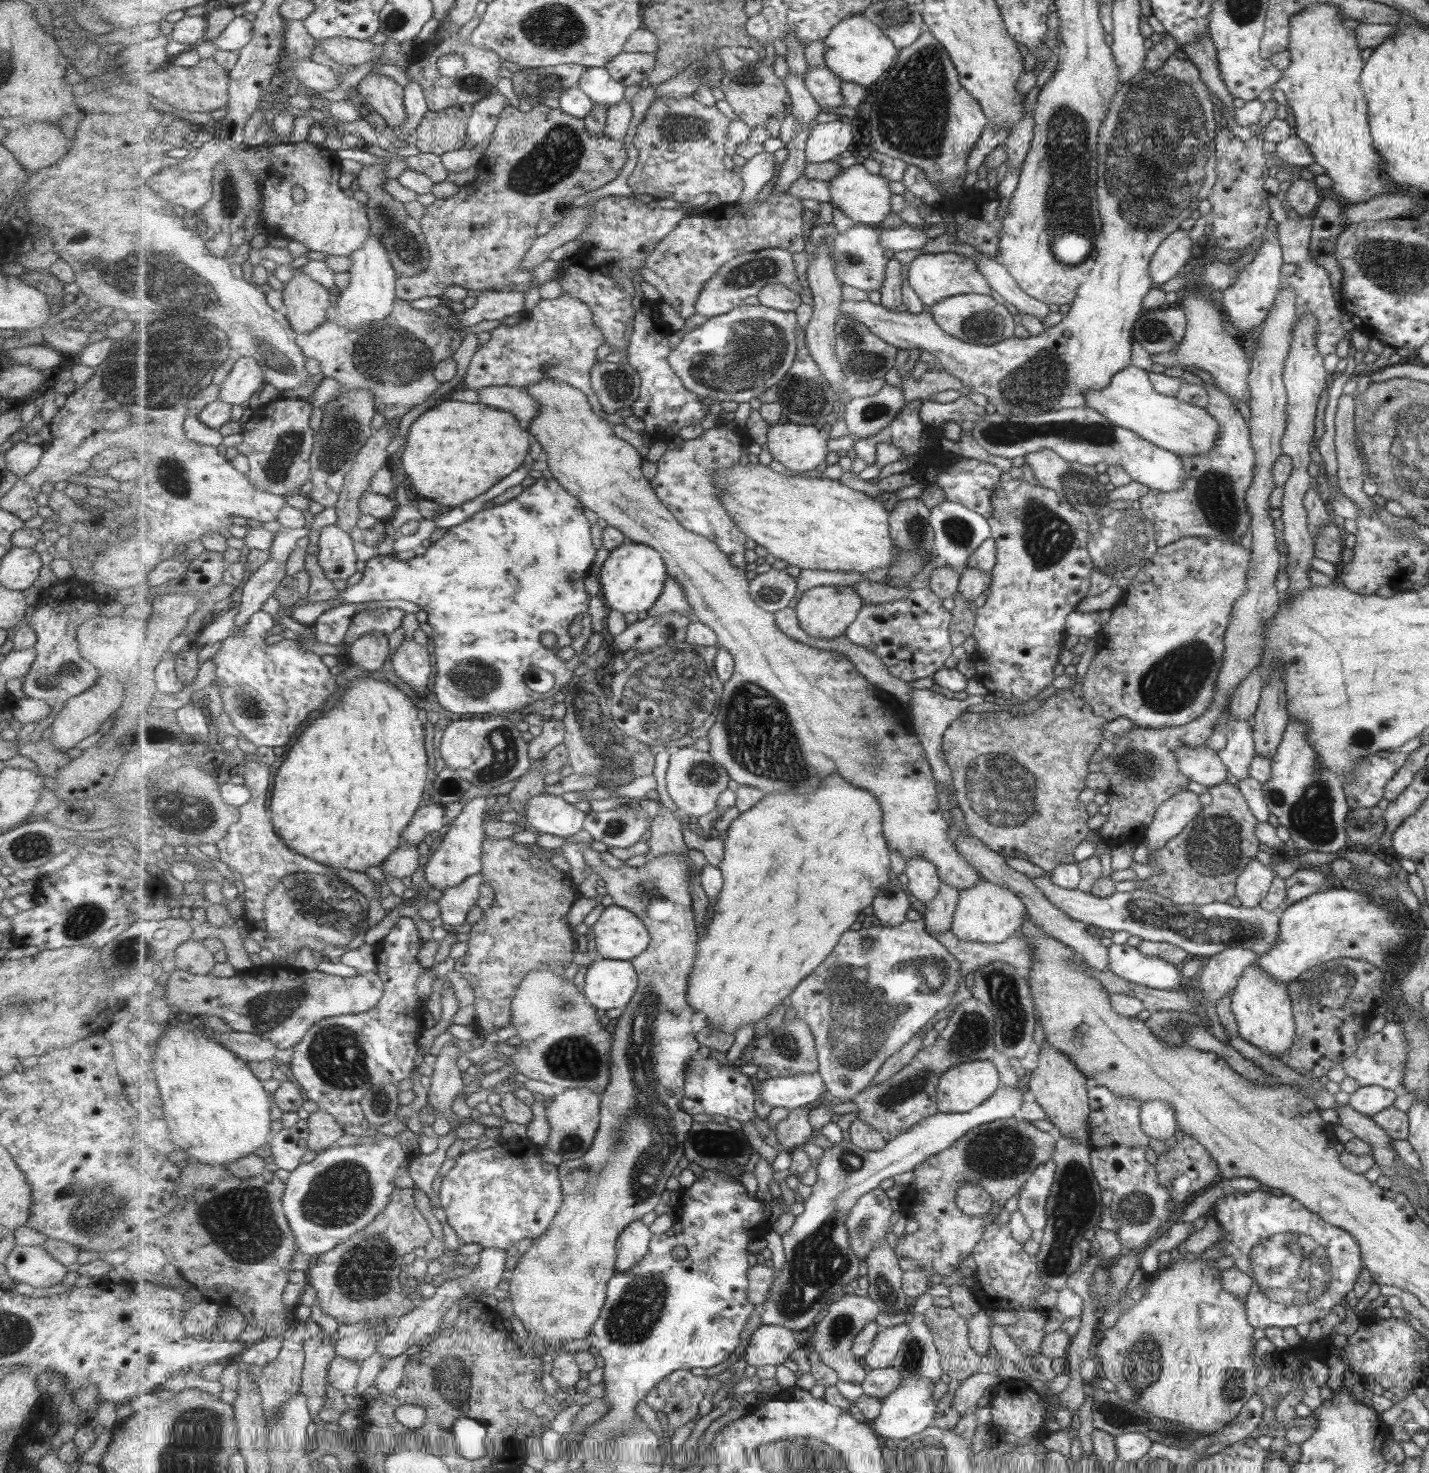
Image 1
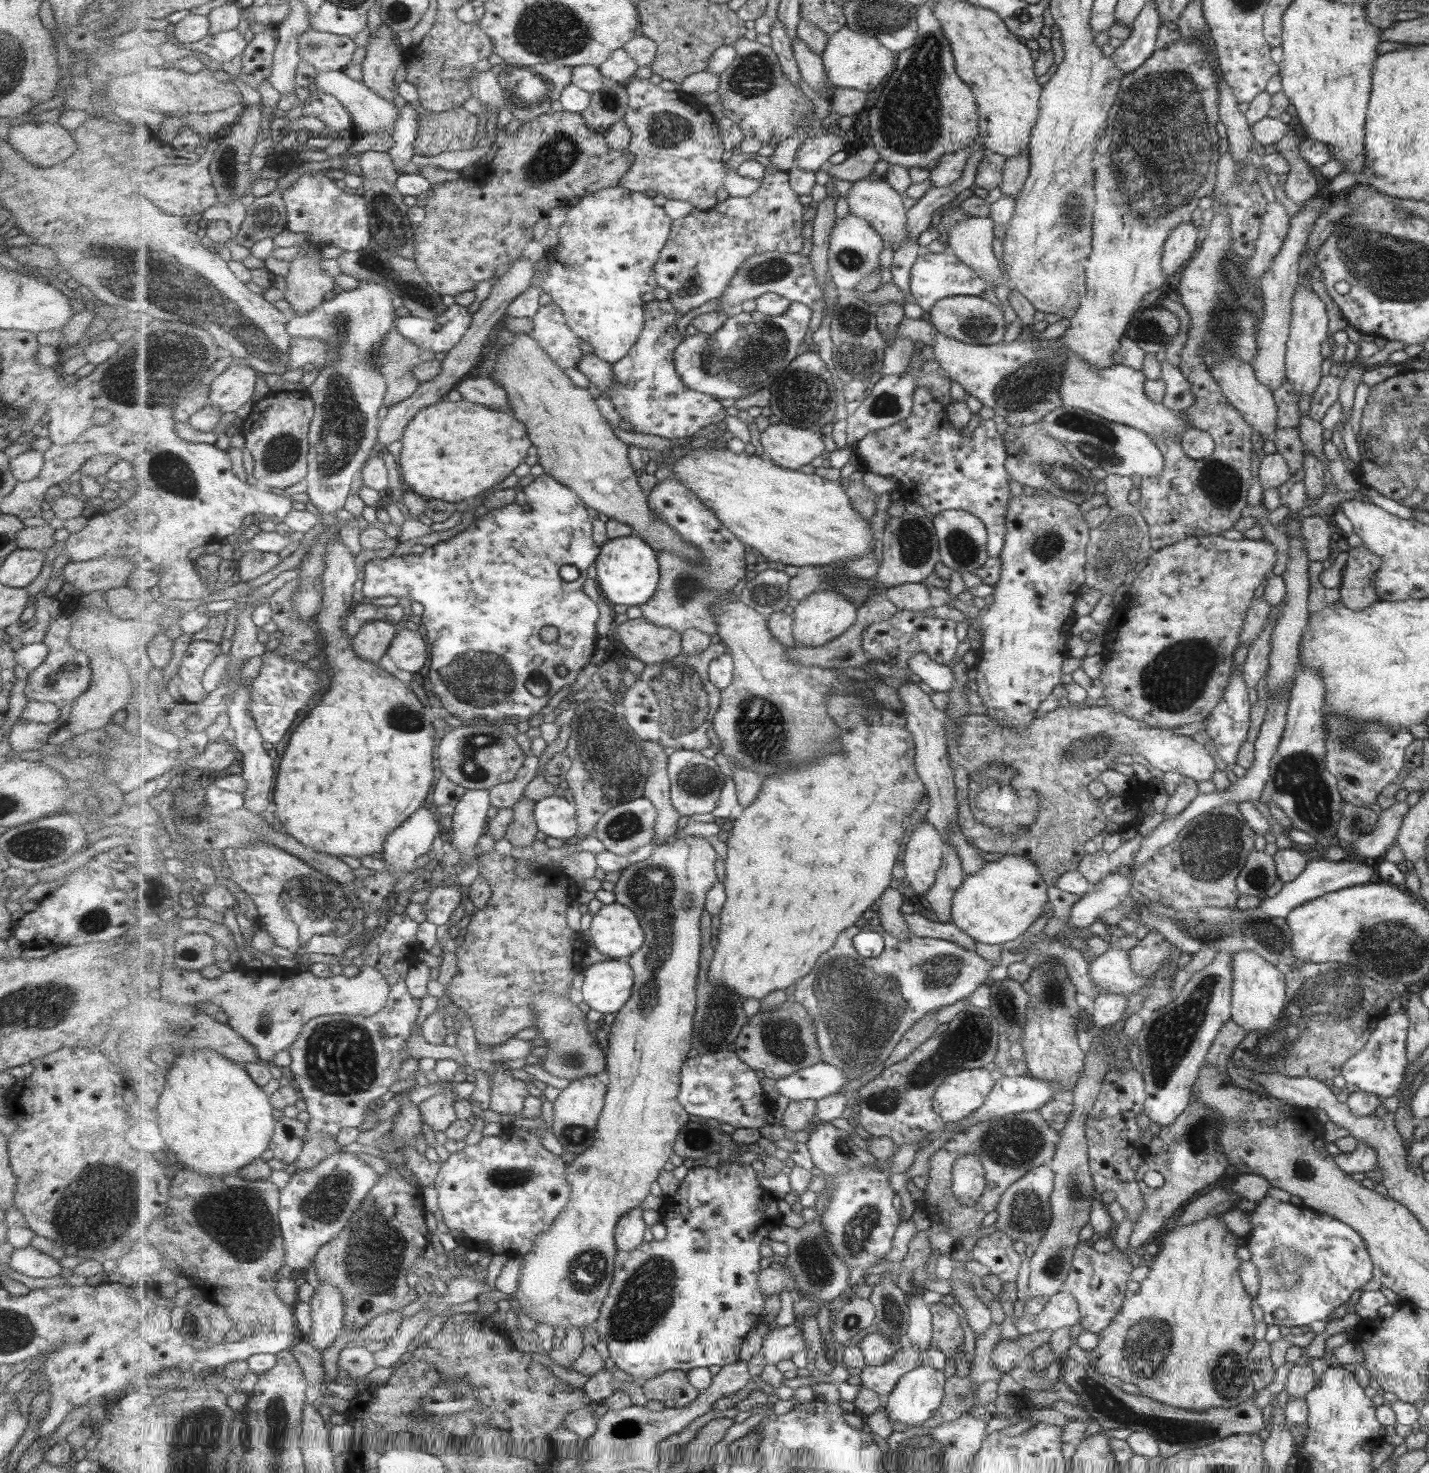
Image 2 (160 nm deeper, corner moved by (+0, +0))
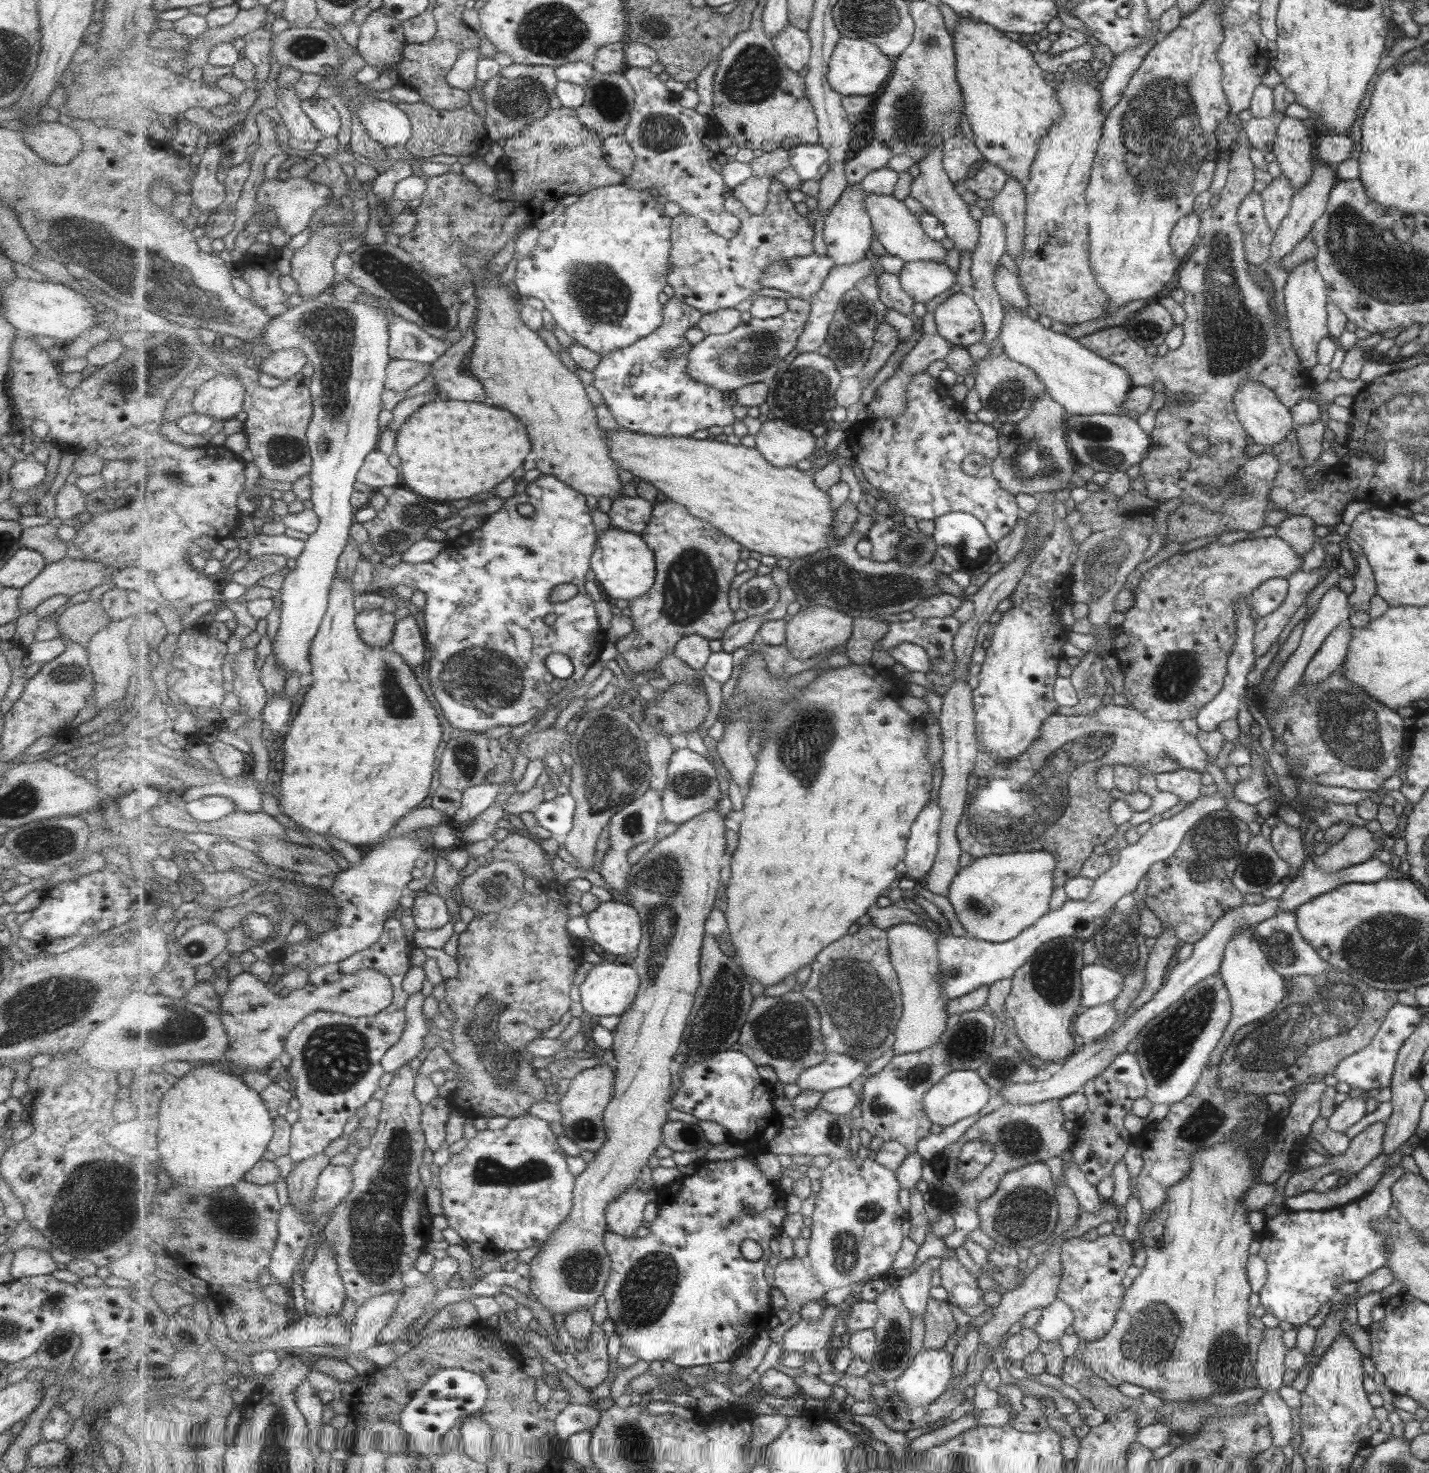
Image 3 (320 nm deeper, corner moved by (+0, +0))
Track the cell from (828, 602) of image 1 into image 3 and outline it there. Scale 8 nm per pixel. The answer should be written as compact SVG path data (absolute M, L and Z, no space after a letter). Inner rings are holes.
M805 607L787 623L785 644L792 651L793 658L807 660L822 654L827 654L839 646L845 646L853 632L854 618L843 611L833 610L831 607Z

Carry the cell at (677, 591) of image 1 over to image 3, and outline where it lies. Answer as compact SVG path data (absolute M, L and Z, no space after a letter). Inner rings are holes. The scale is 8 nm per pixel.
M671 499L655 502L653 521L640 536L655 551L656 581L649 594L629 602L634 629L615 642L615 647L633 673L649 672L649 670L659 672L660 662L676 650L677 643L682 638L699 634L709 640L719 640L737 622L736 612L729 608L731 597L729 590L731 590L731 582L741 570L741 550L744 547L713 524L695 518L689 513L689 508Z

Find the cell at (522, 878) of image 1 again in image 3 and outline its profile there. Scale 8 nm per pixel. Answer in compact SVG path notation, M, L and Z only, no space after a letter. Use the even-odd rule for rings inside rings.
M549 890L545 893L533 894L533 896L526 892L526 896L513 908L506 908L503 912L495 912L485 914L481 919L475 917L473 921L468 923L467 929L459 934L458 940L459 956L457 962L459 963L460 972L453 980L447 979L444 984L446 987L446 1002L449 1009L455 1013L456 1019L451 1022L450 1034L452 1035L452 1044L454 1045L450 1053L451 1058L458 1064L456 1073L462 1076L461 1082L456 1086L453 1091L455 1093L455 1106L457 1111L464 1116L469 1116L469 1112L473 1112L475 1116L505 1116L509 1118L517 1118L530 1114L531 1107L539 1102L545 1100L547 1096L548 1087L545 1082L537 1076L537 1069L533 1067L533 1057L527 1047L530 1042L541 1038L543 1032L551 1029L551 1026L559 1024L563 1020L563 1016L569 1013L571 1008L571 990L573 990L573 982L577 976L577 968L579 968L579 961L582 962L584 945L581 939L574 938L567 932L567 907L561 905L557 898L553 898L553 894L549 894Z

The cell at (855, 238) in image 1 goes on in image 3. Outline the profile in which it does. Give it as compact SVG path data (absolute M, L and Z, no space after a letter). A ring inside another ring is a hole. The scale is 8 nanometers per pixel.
M860 183L850 185L824 218L823 239L827 253L834 258L837 266L847 266L847 264L865 260L865 254L867 254L867 250L870 250L870 244L875 234L871 215L866 209L868 193L861 188Z

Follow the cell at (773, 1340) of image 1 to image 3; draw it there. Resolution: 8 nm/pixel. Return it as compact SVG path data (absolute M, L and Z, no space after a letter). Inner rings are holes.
M826 1305L826 1309L819 1317L819 1320L800 1320L784 1333L782 1349L785 1353L815 1352L817 1348L825 1348L833 1336L835 1318L841 1314L836 1305Z

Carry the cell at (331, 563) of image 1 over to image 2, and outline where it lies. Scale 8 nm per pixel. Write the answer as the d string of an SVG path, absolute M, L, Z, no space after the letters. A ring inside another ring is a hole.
M337 538L337 541L333 541L329 545L329 549L327 549L326 569L322 576L324 603L314 623L314 633L319 634L321 642L323 642L322 659L332 670L332 676L330 677L331 690L323 696L321 704L309 714L309 718L303 720L303 724L301 726L298 725L297 730L294 730L291 734L288 742L289 746L287 746L278 768L279 775L276 778L277 783L273 794L274 813L283 828L283 832L289 833L305 846L319 852L329 853L336 857L340 855L353 856L358 859L361 856L380 856L383 853L384 842L387 841L388 836L393 831L399 829L413 813L416 813L425 804L427 796L431 794L433 782L435 782L435 776L433 776L435 774L435 766L433 766L435 756L433 756L433 752L435 752L435 738L437 738L435 726L431 724L431 720L425 719L426 706L423 706L421 700L413 694L413 691L409 690L409 684L402 682L397 676L387 672L385 668L381 668L378 663L368 661L356 653L354 638L349 634L346 627L345 616L356 605L353 601L355 600L355 582L361 579L362 573L357 568L357 564L355 564L353 552L349 551L349 547L345 546L345 543L341 543L341 538Z

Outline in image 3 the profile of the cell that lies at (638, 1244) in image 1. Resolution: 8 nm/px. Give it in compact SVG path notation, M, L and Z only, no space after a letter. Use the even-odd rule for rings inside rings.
M629 1185L608 1206L606 1218L610 1232L623 1238L634 1238L637 1228L643 1227L643 1210L655 1200L653 1192L642 1192L637 1185Z

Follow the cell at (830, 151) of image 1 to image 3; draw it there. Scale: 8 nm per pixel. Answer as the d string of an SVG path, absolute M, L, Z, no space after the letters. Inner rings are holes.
M820 143L797 146L797 148L789 151L791 167L799 173L802 182L815 180L817 176L820 176L821 166L830 157L829 151L829 149L821 146Z

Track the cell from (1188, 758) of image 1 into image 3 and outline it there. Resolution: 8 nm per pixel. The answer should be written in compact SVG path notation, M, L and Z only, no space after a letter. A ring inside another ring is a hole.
M1104 705L1090 714L1073 716L1053 714L1040 726L1039 738L1012 762L996 762L990 752L979 749L976 764L968 776L967 805L956 826L960 849L975 859L1015 851L1050 852L1056 858L1056 868L1053 869L1055 886L1062 887L1070 878L1080 875L1093 846L1105 844L1116 833L1117 826L1109 814L1114 798L1097 782L1097 770L1103 765L1141 766L1152 774L1177 769L1194 770L1201 774L1207 770L1207 756L1196 737L1185 731L1179 721L1148 719L1129 706ZM1017 842L1029 842L1033 846L1017 846L1017 850L1013 850Z

